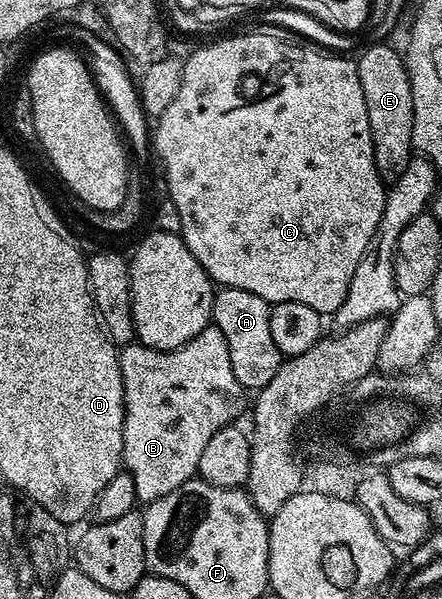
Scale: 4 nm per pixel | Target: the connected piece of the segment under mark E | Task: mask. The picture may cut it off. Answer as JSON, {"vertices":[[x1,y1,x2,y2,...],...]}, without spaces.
{"vertices":[[374,42,356,63,362,92,366,99,371,144,374,146,375,168,386,184,394,183,406,172,414,157,413,138,413,89,410,88,407,63,386,42]]}

